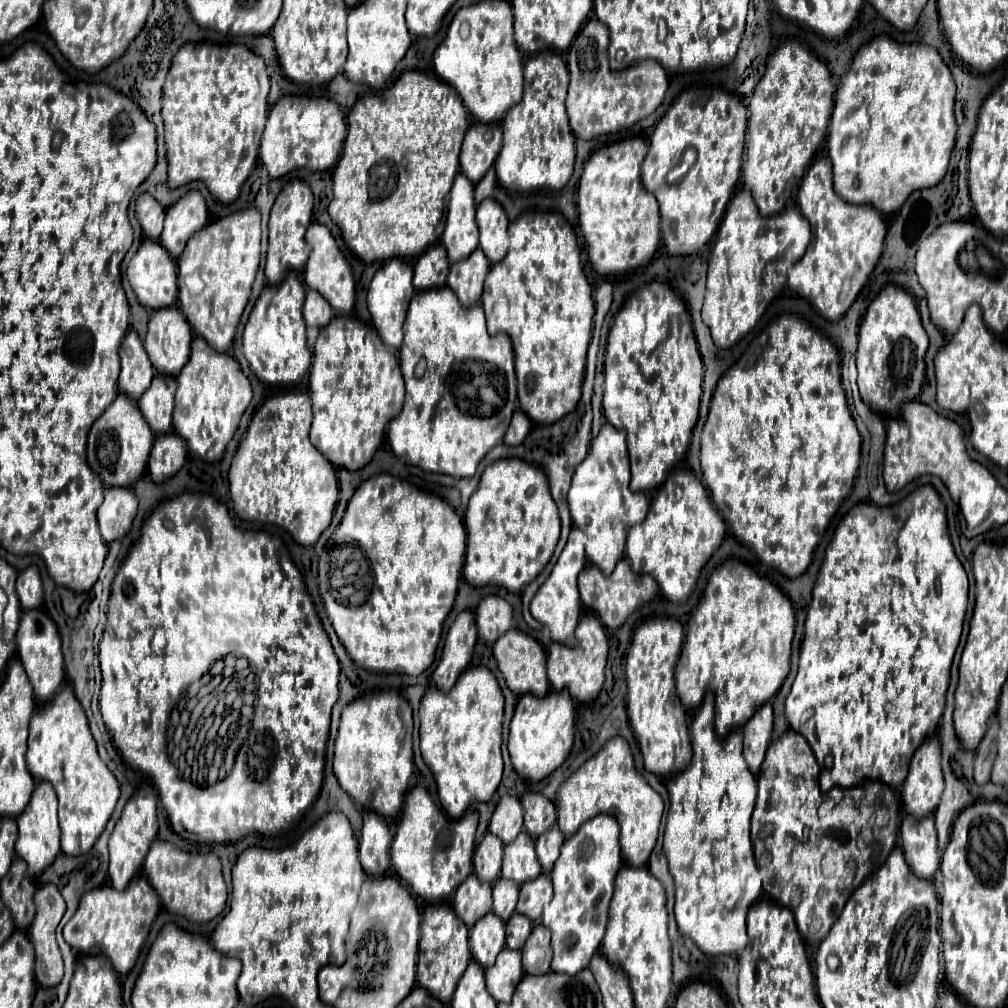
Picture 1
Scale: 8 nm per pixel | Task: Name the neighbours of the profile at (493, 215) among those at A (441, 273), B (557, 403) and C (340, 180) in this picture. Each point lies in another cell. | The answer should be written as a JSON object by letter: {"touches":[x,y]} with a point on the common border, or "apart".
{"A":"apart","B":{"touches":[507,245]},"C":"apart"}

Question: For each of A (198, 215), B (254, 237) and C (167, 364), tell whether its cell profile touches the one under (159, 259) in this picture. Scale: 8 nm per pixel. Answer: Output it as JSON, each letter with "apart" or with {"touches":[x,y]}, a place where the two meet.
{"A":{"touches":[166,249]},"B":{"touches":[177,281]},"C":{"touches":[164,308]}}

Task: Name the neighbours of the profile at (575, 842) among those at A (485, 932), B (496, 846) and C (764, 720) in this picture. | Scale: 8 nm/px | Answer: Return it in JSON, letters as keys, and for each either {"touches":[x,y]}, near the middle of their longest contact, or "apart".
{"A":"apart","B":"apart","C":"apart"}

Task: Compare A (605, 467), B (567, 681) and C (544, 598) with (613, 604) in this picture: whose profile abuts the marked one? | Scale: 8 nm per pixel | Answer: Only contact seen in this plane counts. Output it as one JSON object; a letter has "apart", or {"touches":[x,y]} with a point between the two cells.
{"A":{"touches":[602,570]},"B":{"touches":[598,617]},"C":{"touches":[578,588]}}

